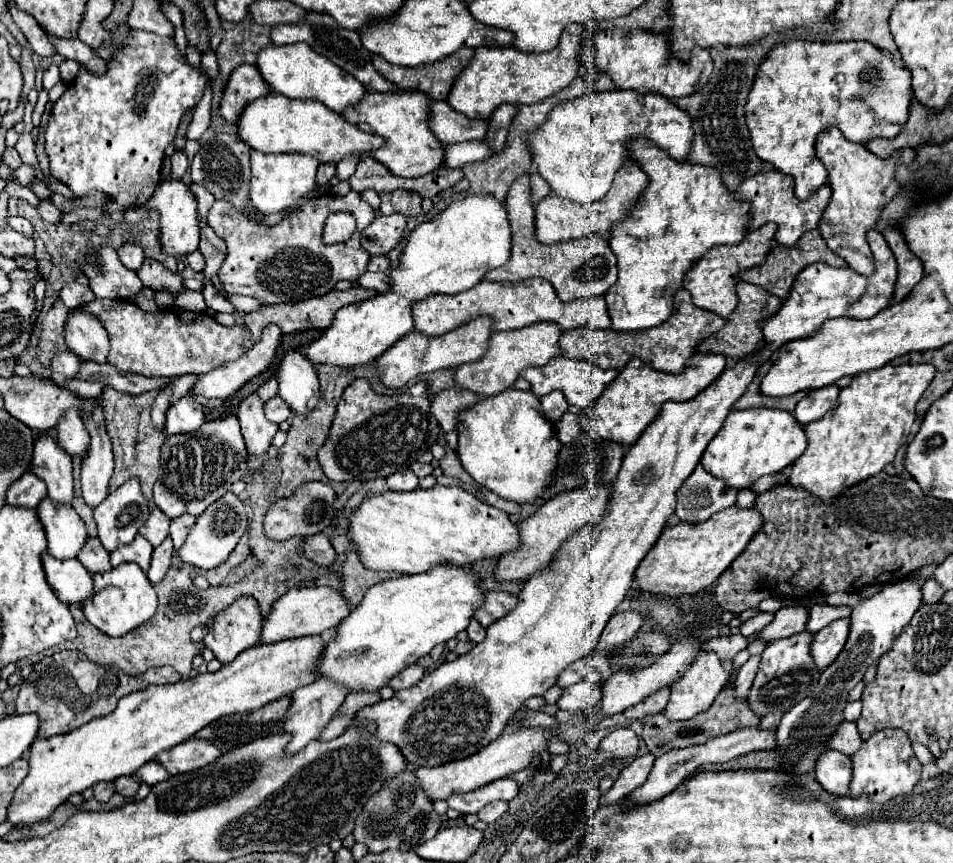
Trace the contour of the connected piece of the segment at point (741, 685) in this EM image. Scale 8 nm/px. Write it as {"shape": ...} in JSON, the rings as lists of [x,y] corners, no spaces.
{"shape":[[[757,654],[757,656],[751,656],[741,668],[739,668],[739,672],[737,672],[737,678],[735,678],[735,692],[737,692],[737,696],[745,696],[747,692],[749,692],[749,688],[751,688],[751,684],[753,684],[753,678],[755,678],[755,674],[757,674],[757,668],[759,668],[759,660],[761,660],[761,654]]]}

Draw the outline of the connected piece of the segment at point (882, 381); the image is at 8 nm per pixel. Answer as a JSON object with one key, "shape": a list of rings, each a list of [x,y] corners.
{"shape":[[[887,364],[877,372],[857,374],[851,380],[851,384],[839,392],[835,406],[823,418],[809,422],[805,426],[807,450],[793,462],[789,482],[793,482],[793,486],[801,486],[811,494],[821,496],[821,500],[833,500],[837,494],[841,494],[841,490],[849,488],[849,484],[857,484],[881,472],[887,464],[893,462],[897,450],[907,444],[911,426],[915,422],[915,404],[931,384],[933,376],[935,376],[933,364],[901,364],[901,366]]]}

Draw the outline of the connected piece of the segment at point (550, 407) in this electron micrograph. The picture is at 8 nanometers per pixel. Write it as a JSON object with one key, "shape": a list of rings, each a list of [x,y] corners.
{"shape":[[[553,390],[553,392],[545,394],[545,396],[541,396],[539,400],[541,400],[541,410],[543,410],[545,418],[551,420],[551,422],[557,422],[569,408],[569,404],[567,404],[561,390]]]}

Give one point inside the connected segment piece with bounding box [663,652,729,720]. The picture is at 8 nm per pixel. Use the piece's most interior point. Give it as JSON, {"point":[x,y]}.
{"point":[694,692]}

